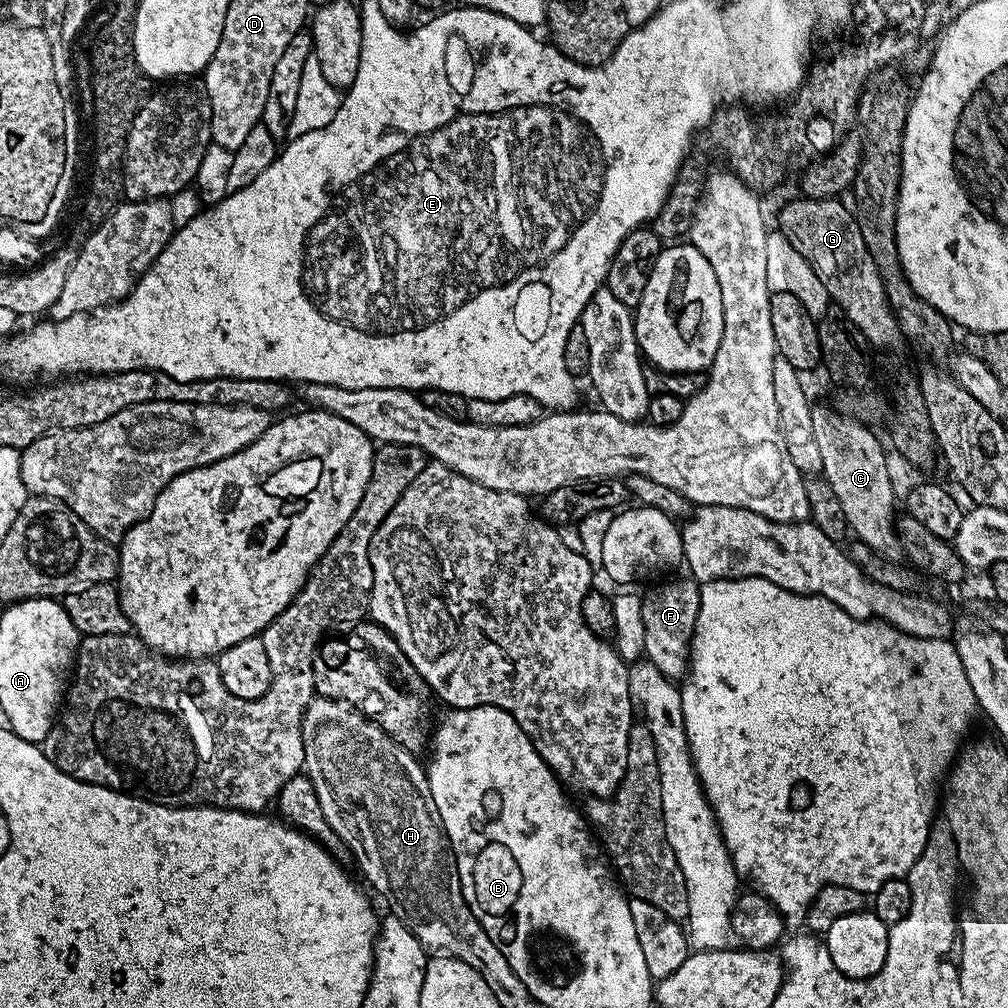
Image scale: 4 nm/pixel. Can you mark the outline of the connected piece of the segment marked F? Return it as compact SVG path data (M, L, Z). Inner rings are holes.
M691 578L668 580L648 593L643 593L640 605L642 627L646 629L644 656L647 663L658 666L658 670L662 670L662 674L666 674L669 680L679 681L688 670L692 636L696 633L700 609L700 584Z

